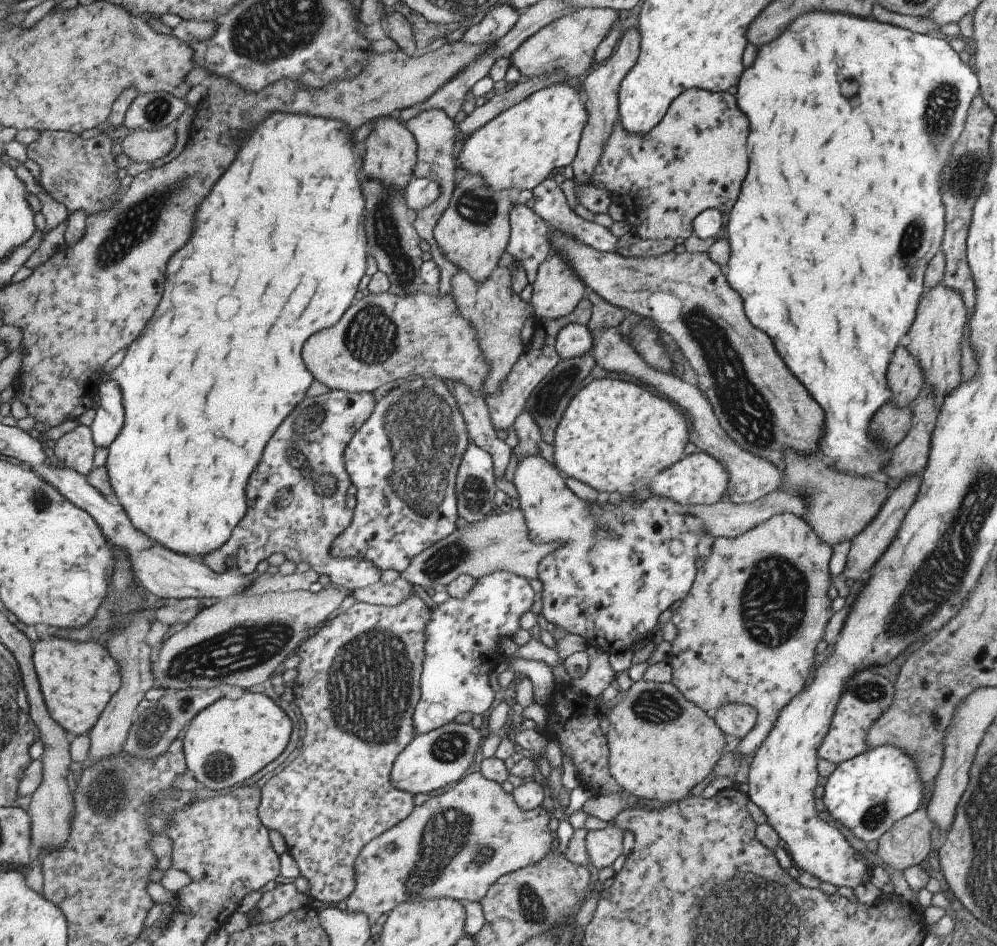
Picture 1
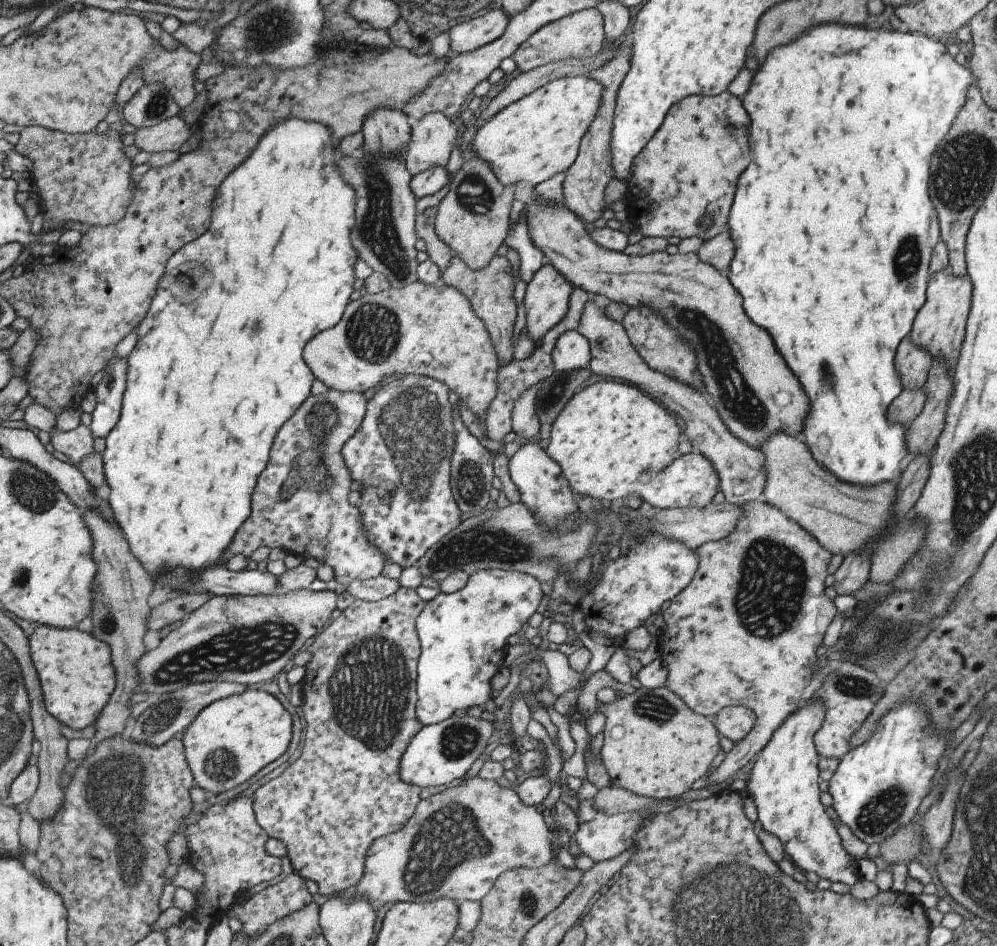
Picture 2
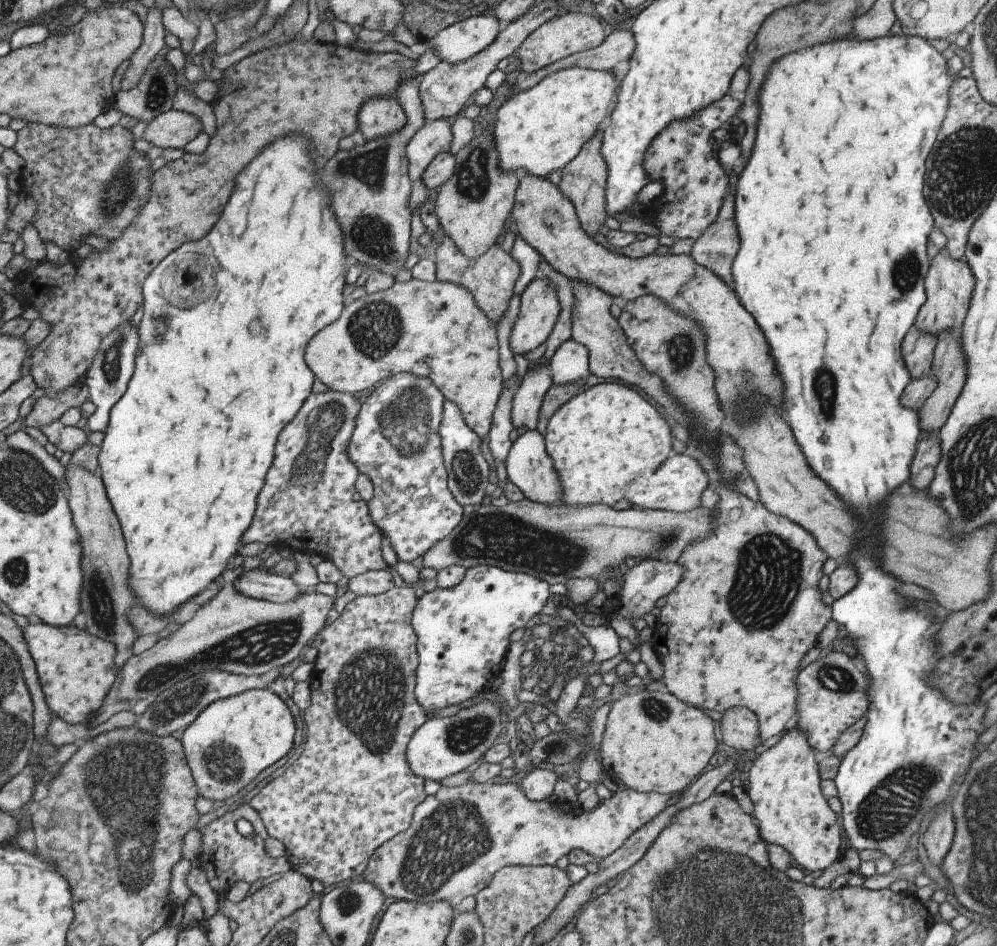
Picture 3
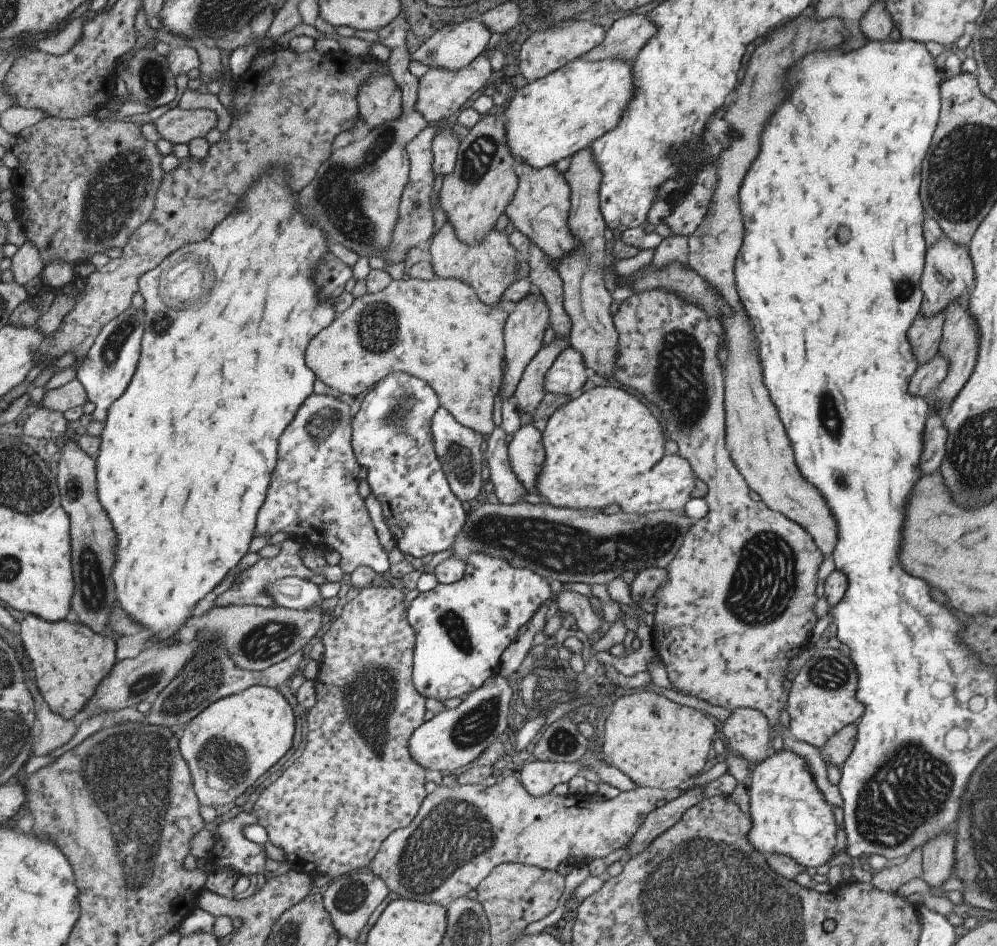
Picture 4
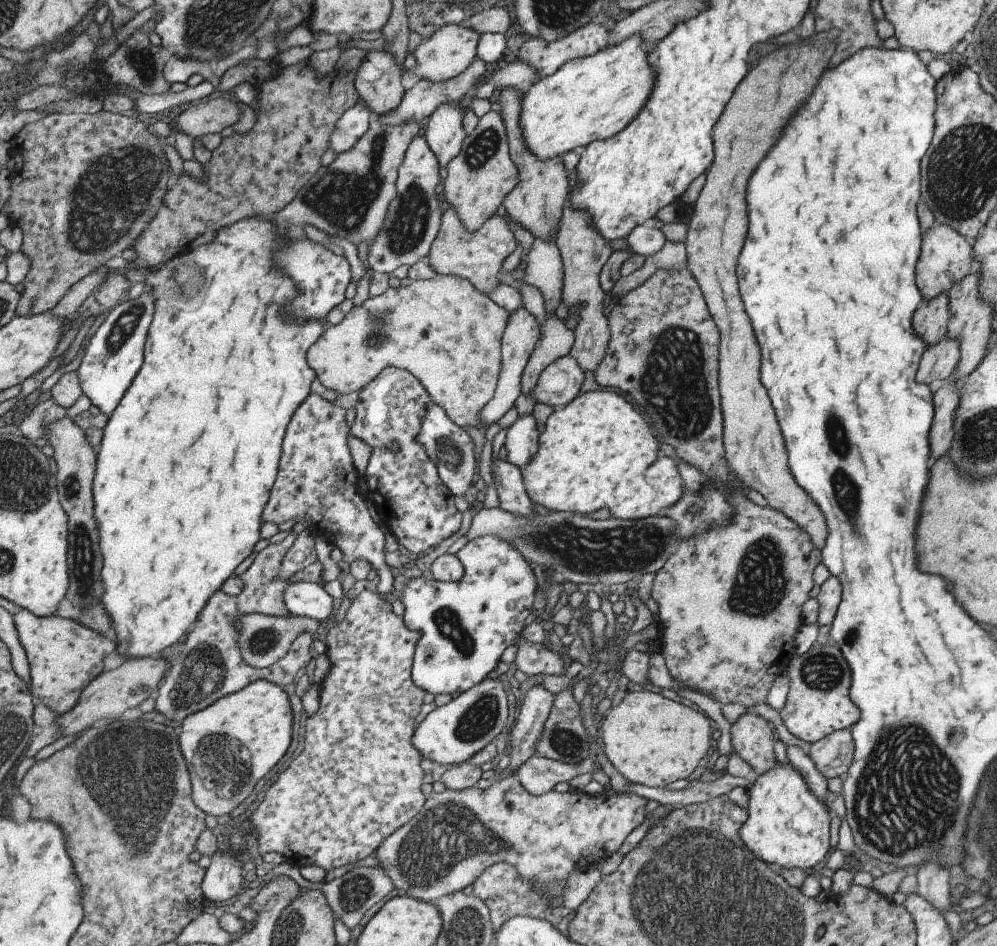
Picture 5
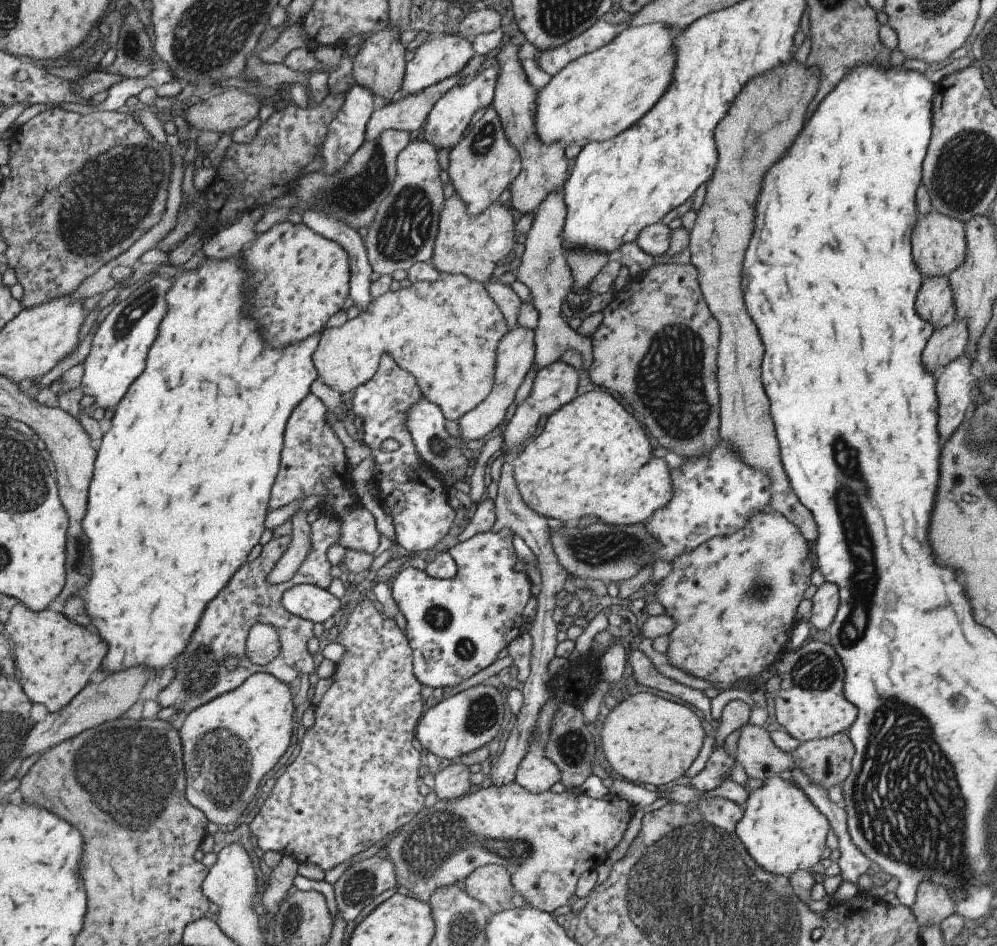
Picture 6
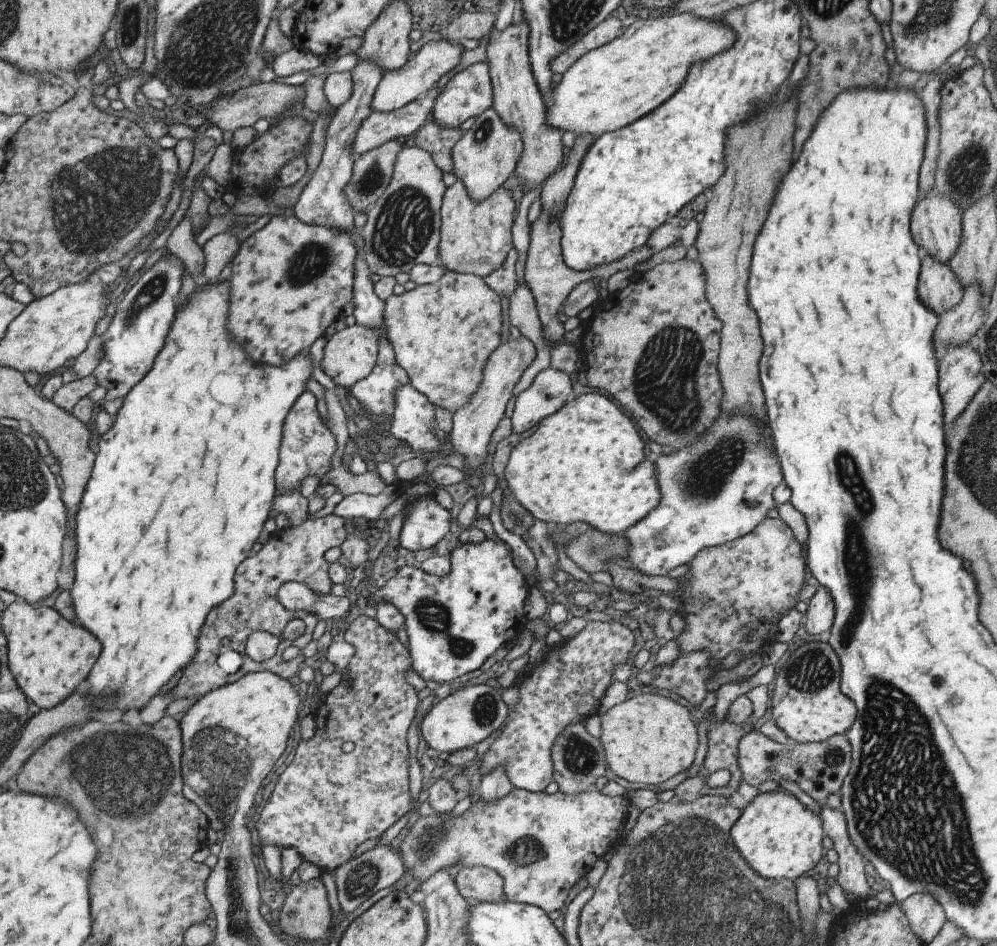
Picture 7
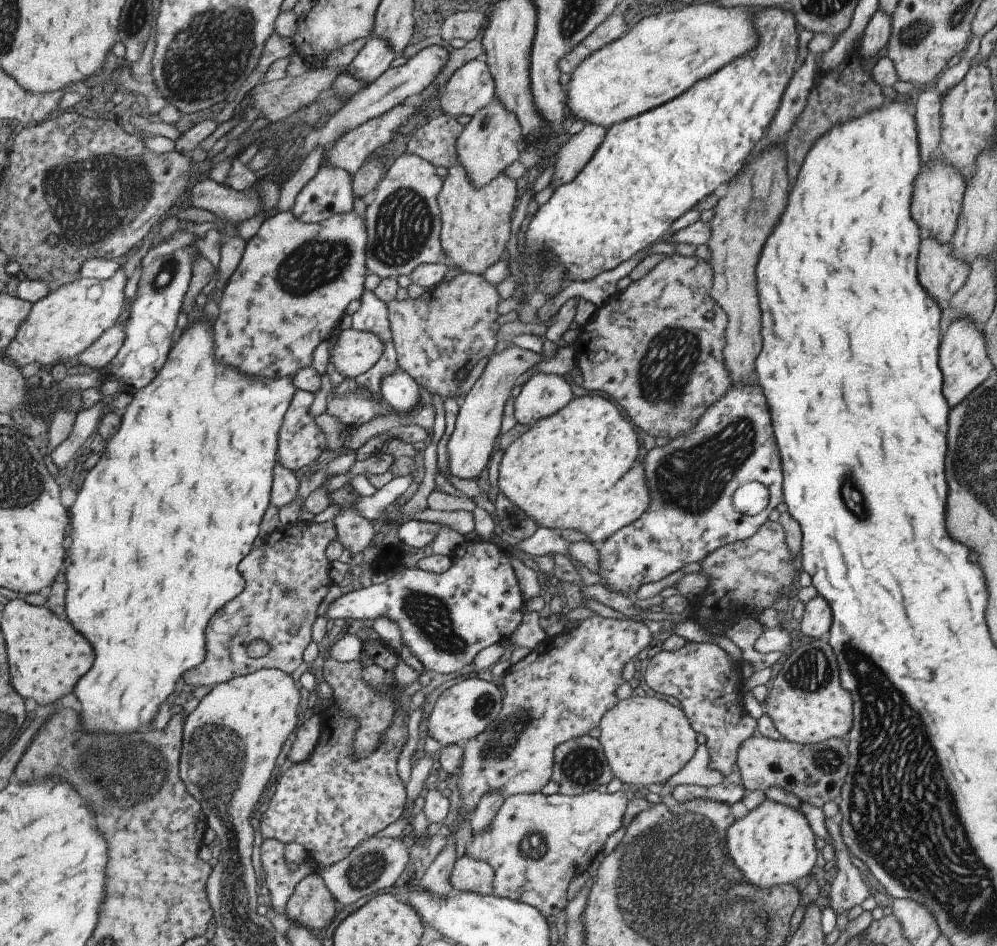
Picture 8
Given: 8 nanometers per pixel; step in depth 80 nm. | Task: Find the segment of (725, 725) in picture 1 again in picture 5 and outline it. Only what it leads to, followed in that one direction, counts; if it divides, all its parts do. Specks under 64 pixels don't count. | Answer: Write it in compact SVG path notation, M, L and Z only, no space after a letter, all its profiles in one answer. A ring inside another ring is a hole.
M748 709L730 724L731 746L756 775L777 764L773 755L773 728L752 709Z

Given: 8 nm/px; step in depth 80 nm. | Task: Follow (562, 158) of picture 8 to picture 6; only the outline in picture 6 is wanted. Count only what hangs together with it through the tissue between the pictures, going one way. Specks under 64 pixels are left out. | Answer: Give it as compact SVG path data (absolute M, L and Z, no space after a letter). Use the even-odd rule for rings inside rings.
M562 190L549 193L534 212L531 226L525 237L523 253L514 271L514 280L521 282L529 289L534 309L537 311L538 319L533 329L535 354L532 362L532 368L537 371L552 362L559 361L562 354L571 349L582 356L585 368L592 359L590 337L575 333L560 315L561 302L572 288L572 276L561 246L565 217L566 206L562 199Z

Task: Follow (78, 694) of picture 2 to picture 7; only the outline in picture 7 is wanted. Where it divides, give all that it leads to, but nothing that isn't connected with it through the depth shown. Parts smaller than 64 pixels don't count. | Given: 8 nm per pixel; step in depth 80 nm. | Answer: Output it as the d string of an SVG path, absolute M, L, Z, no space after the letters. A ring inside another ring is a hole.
M25 599L13 601L3 612L2 622L9 641L8 663L12 673L21 690L29 695L29 700L41 709L53 709L66 701L65 698L69 698L75 692L75 688L89 676L103 650L101 642L89 630L85 630L79 624L73 624L54 607L39 607Z

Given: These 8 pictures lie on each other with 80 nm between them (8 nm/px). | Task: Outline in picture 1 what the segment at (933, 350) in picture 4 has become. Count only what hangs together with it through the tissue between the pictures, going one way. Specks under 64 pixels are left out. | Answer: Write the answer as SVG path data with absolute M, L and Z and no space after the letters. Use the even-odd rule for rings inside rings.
M899 346L895 350L885 372L885 382L891 390L889 404L895 408L910 406L909 402L919 394L919 389L924 384L922 374L912 355L905 352L905 348Z

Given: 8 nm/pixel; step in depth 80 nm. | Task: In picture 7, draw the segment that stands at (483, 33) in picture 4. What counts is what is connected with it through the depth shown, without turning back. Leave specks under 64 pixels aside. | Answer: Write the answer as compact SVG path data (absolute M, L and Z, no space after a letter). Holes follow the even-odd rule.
M439 39L424 43L415 56L407 59L406 64L399 70L390 73L383 72L383 76L379 79L373 93L372 112L387 112L405 106L409 101L427 92L443 74L457 66L463 50L465 48L458 45L455 40Z

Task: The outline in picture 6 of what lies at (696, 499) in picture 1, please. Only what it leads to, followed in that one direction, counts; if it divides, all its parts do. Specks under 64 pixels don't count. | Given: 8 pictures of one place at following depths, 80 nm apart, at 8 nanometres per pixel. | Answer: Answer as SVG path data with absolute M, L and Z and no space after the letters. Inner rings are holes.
M593 390L583 393L575 397L571 402L565 403L555 412L552 412L546 419L543 430L534 438L531 436L525 444L524 449L511 459L512 473L518 493L521 495L522 501L532 511L545 518L557 518L561 523L576 522L580 518L587 515L593 515L593 518L599 518L599 521L605 524L613 525L632 525L641 523L650 518L657 509L665 506L672 495L672 484L670 481L670 470L667 467L663 457L652 458L651 446L645 434L645 430L635 418L623 408L611 394L601 392L601 390Z

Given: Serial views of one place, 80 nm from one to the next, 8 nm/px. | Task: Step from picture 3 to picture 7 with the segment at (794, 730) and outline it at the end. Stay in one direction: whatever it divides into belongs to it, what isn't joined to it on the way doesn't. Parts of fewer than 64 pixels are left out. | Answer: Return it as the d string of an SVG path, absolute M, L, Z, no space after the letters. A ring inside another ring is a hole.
M783 789L757 794L753 801L749 802L740 812L737 821L729 830L729 838L731 838L733 846L737 848L739 856L749 866L749 870L753 870L757 876L767 878L767 880L788 879L793 881L813 869L825 852L821 847L823 837L820 816L811 812L809 808L805 809L795 796Z

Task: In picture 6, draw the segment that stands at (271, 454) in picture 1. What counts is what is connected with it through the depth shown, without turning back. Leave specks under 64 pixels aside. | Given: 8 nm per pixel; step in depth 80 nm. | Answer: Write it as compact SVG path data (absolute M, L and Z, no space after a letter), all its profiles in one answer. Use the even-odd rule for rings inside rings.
M309 392L291 411L283 433L277 474L271 488L269 511L291 504L303 502L309 496L318 496L317 505L322 505L320 514L329 514L340 522L336 544L345 550L357 551L375 556L383 546L383 540L375 529L373 516L363 507L352 489L351 477L343 455L343 445L337 439L325 419L328 408L315 394Z

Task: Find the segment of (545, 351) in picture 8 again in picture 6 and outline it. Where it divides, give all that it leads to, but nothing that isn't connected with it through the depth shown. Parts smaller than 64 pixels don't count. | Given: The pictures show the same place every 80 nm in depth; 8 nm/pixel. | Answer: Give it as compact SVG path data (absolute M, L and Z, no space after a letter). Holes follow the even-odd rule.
M515 324L509 329L498 342L496 348L496 361L494 364L494 383L489 394L477 406L474 406L469 412L466 412L457 421L460 426L461 436L459 439L477 440L497 427L505 416L507 406L514 402L514 394L521 384L522 378L530 369L533 362L534 351L534 332L533 329Z

